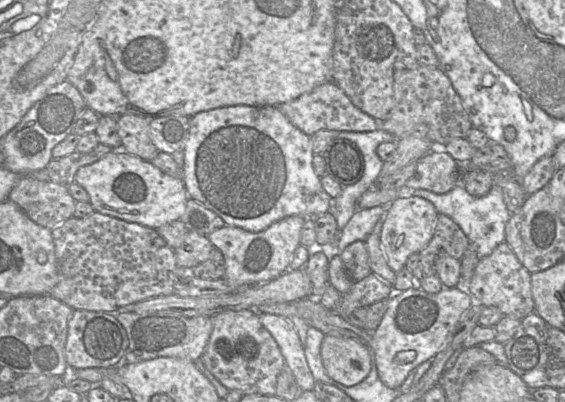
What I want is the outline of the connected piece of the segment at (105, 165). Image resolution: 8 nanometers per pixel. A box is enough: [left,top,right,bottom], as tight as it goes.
[75,150,189,230]

